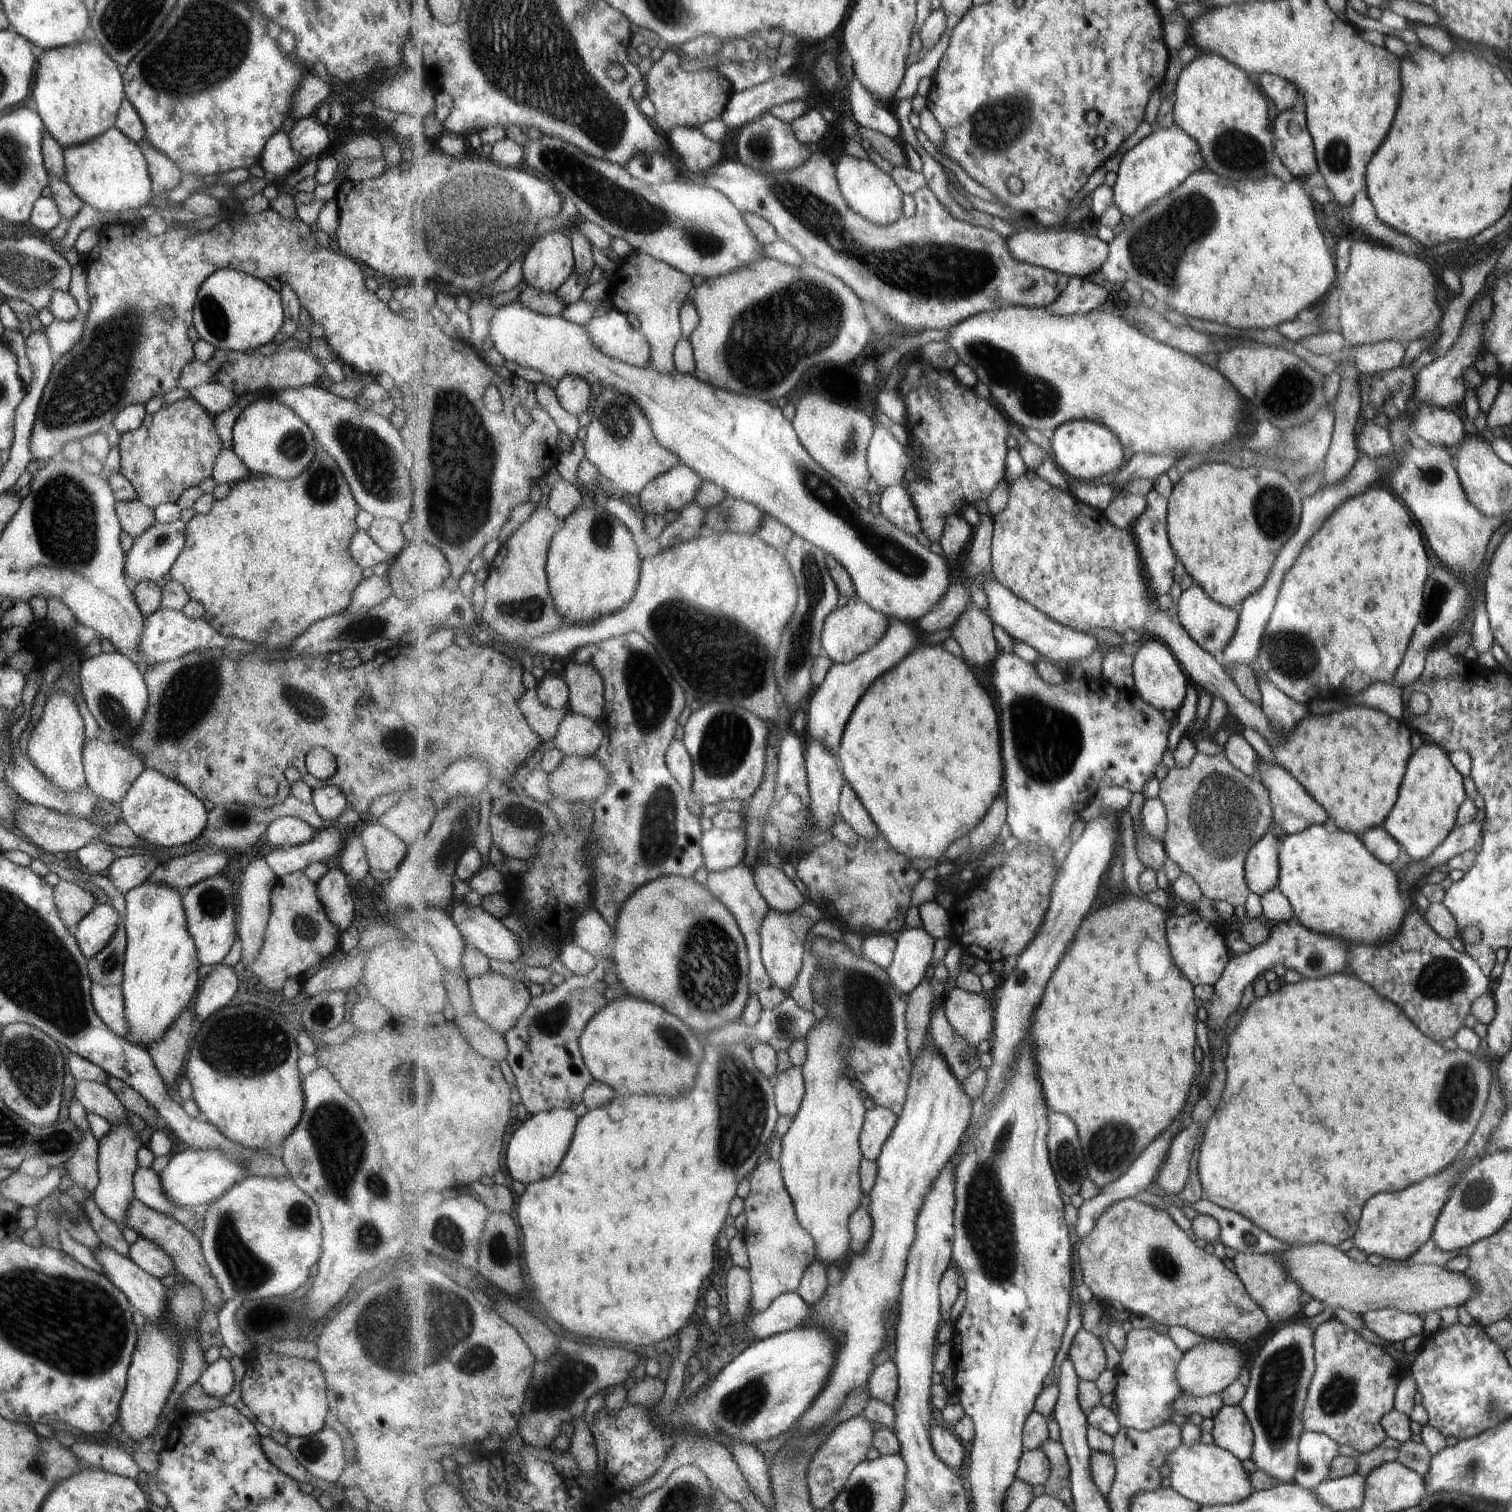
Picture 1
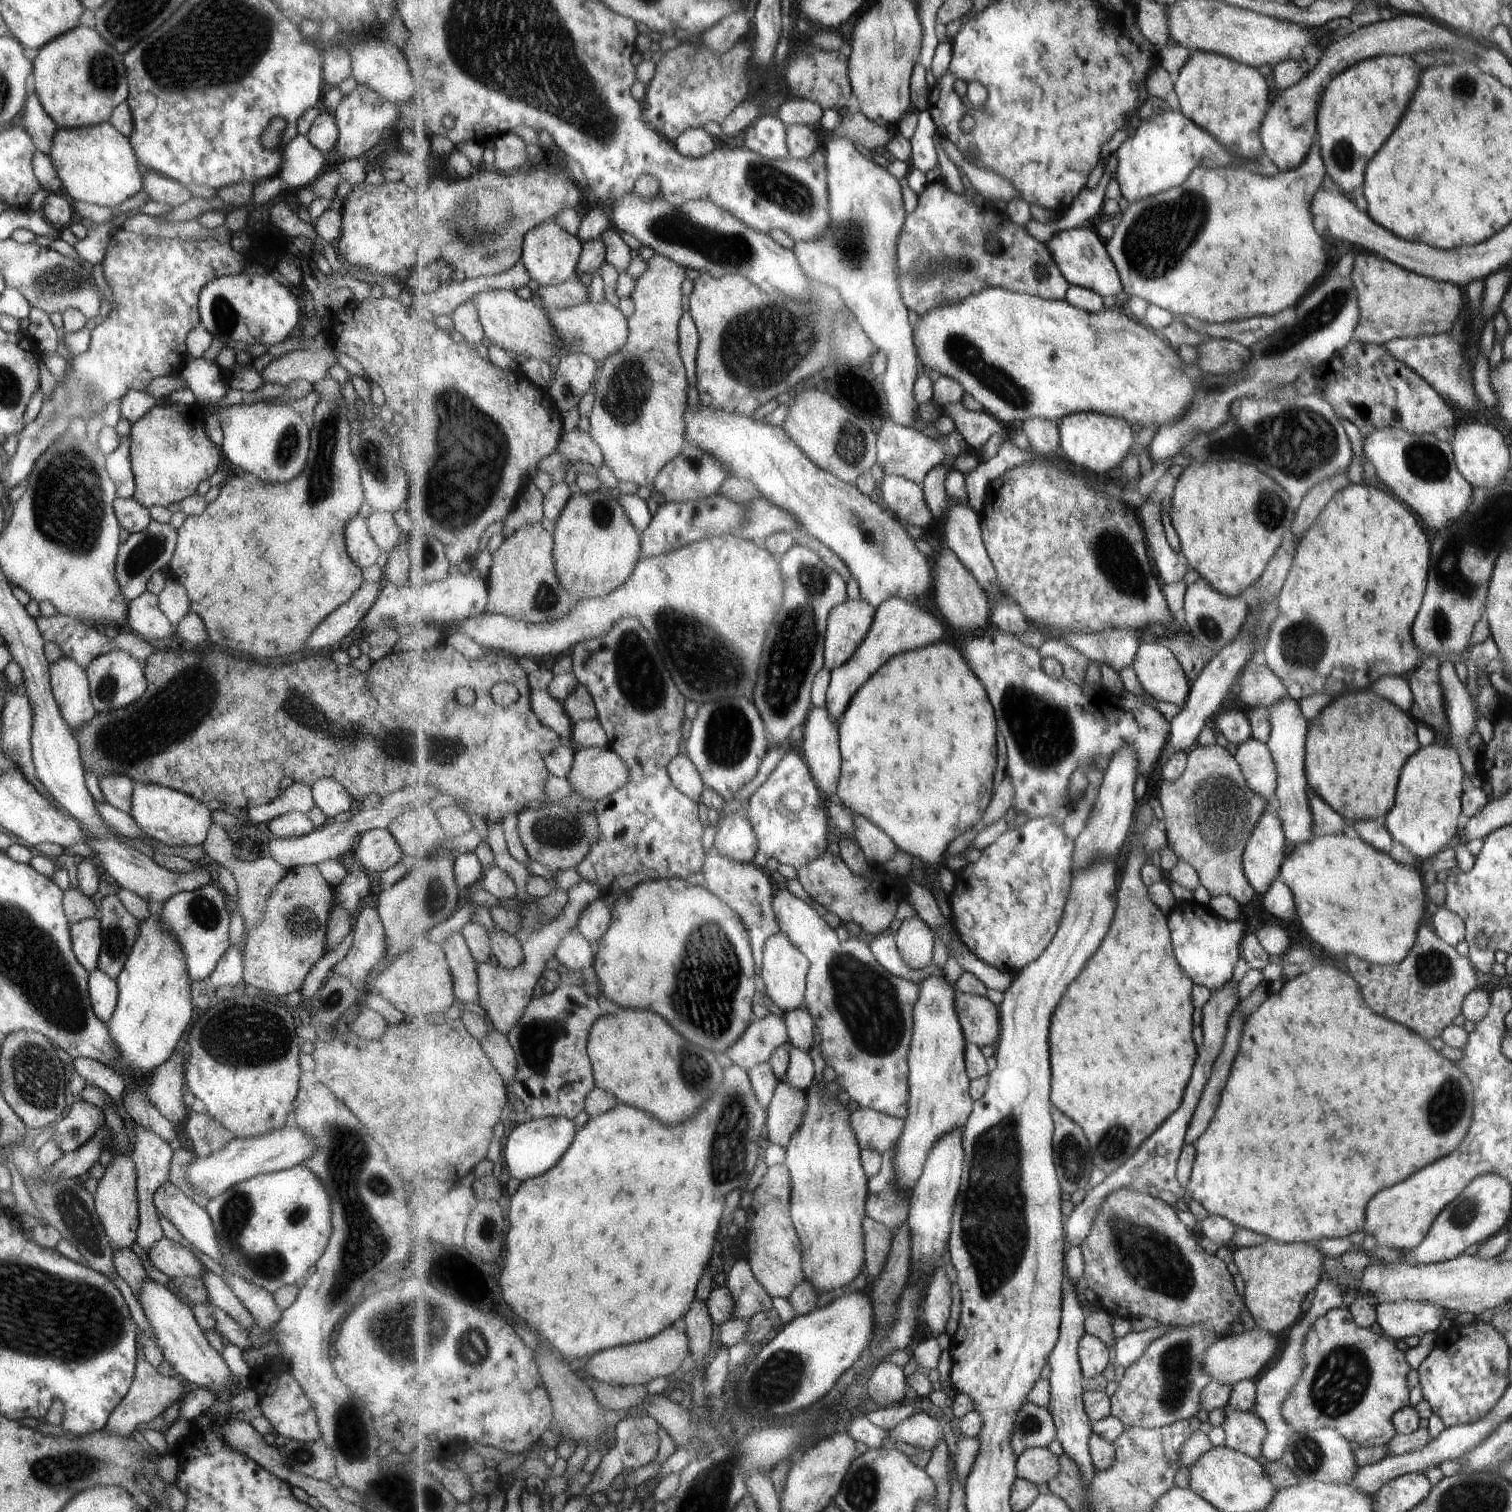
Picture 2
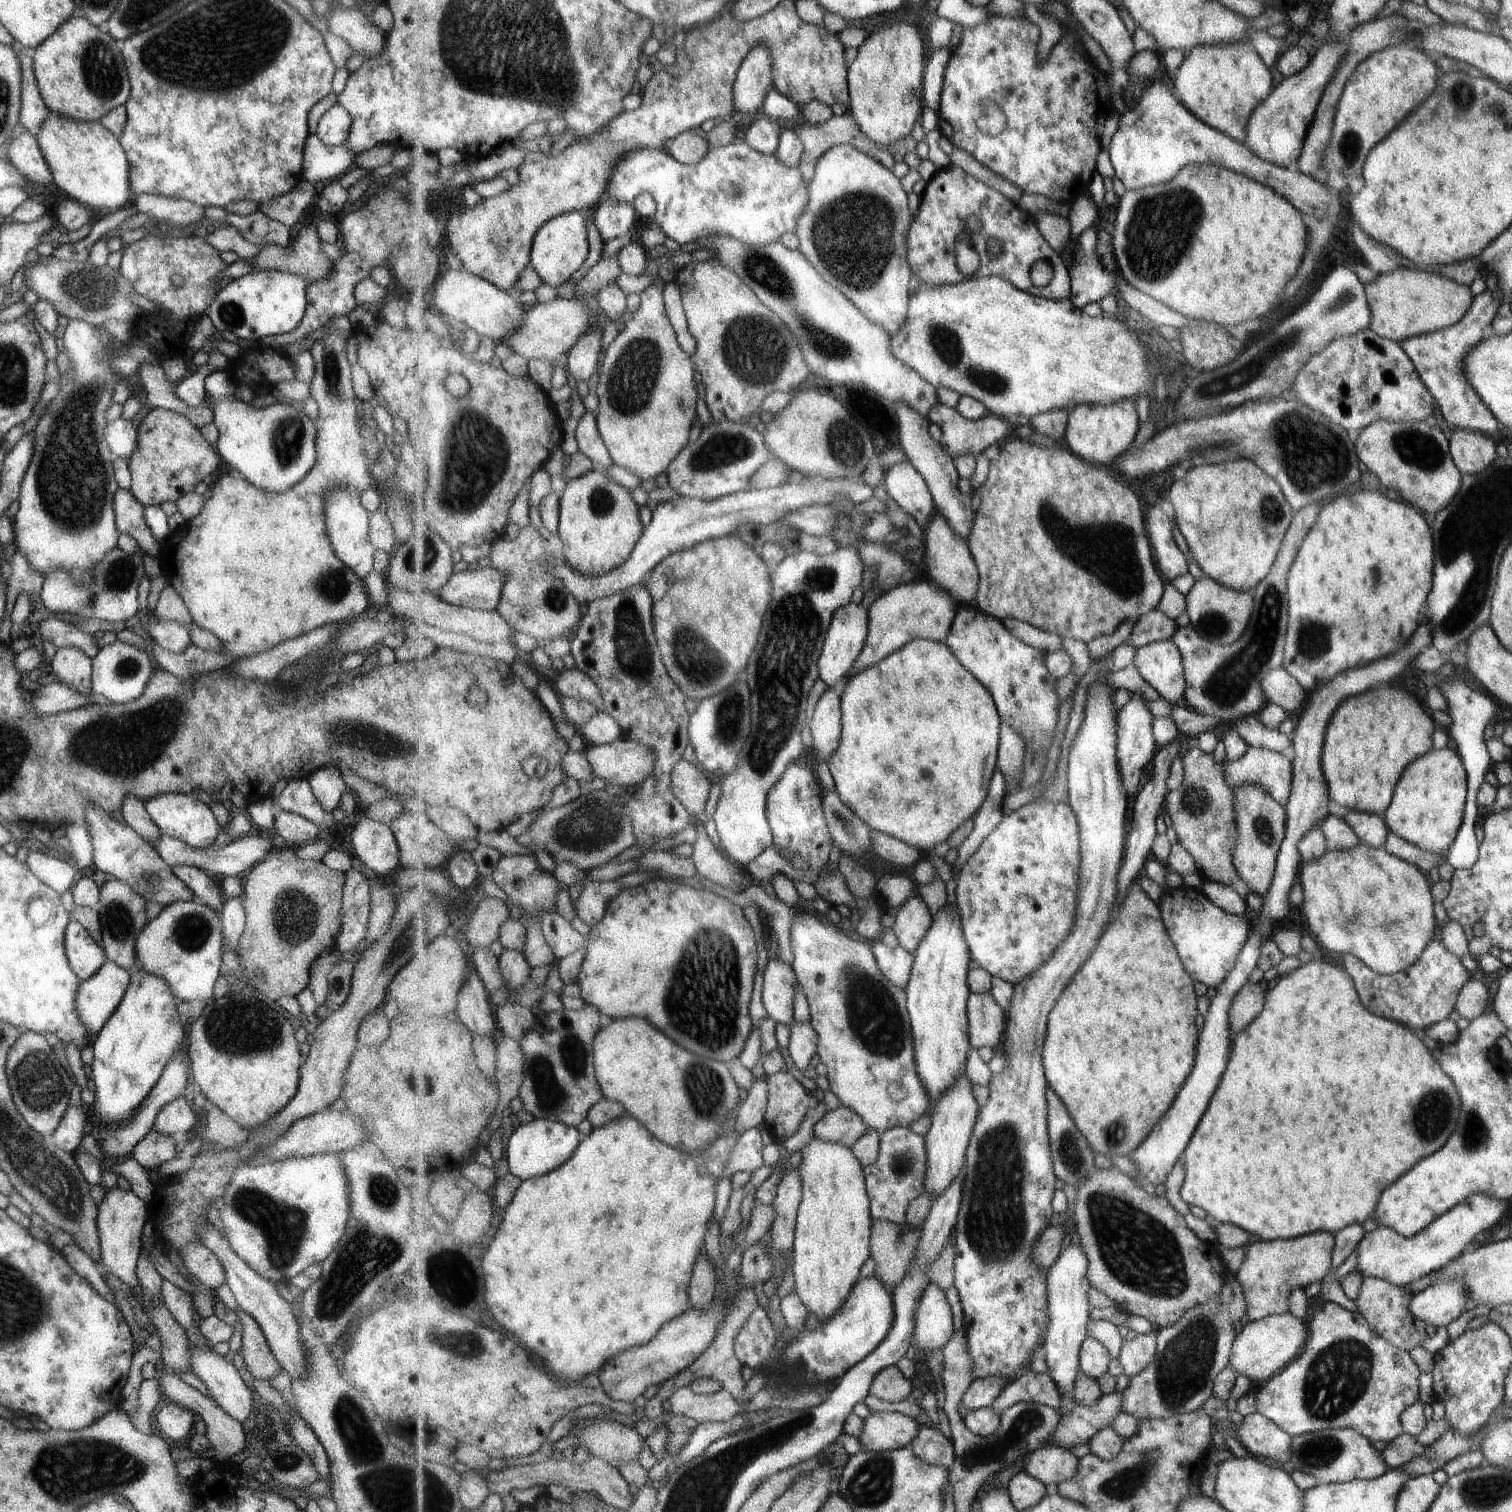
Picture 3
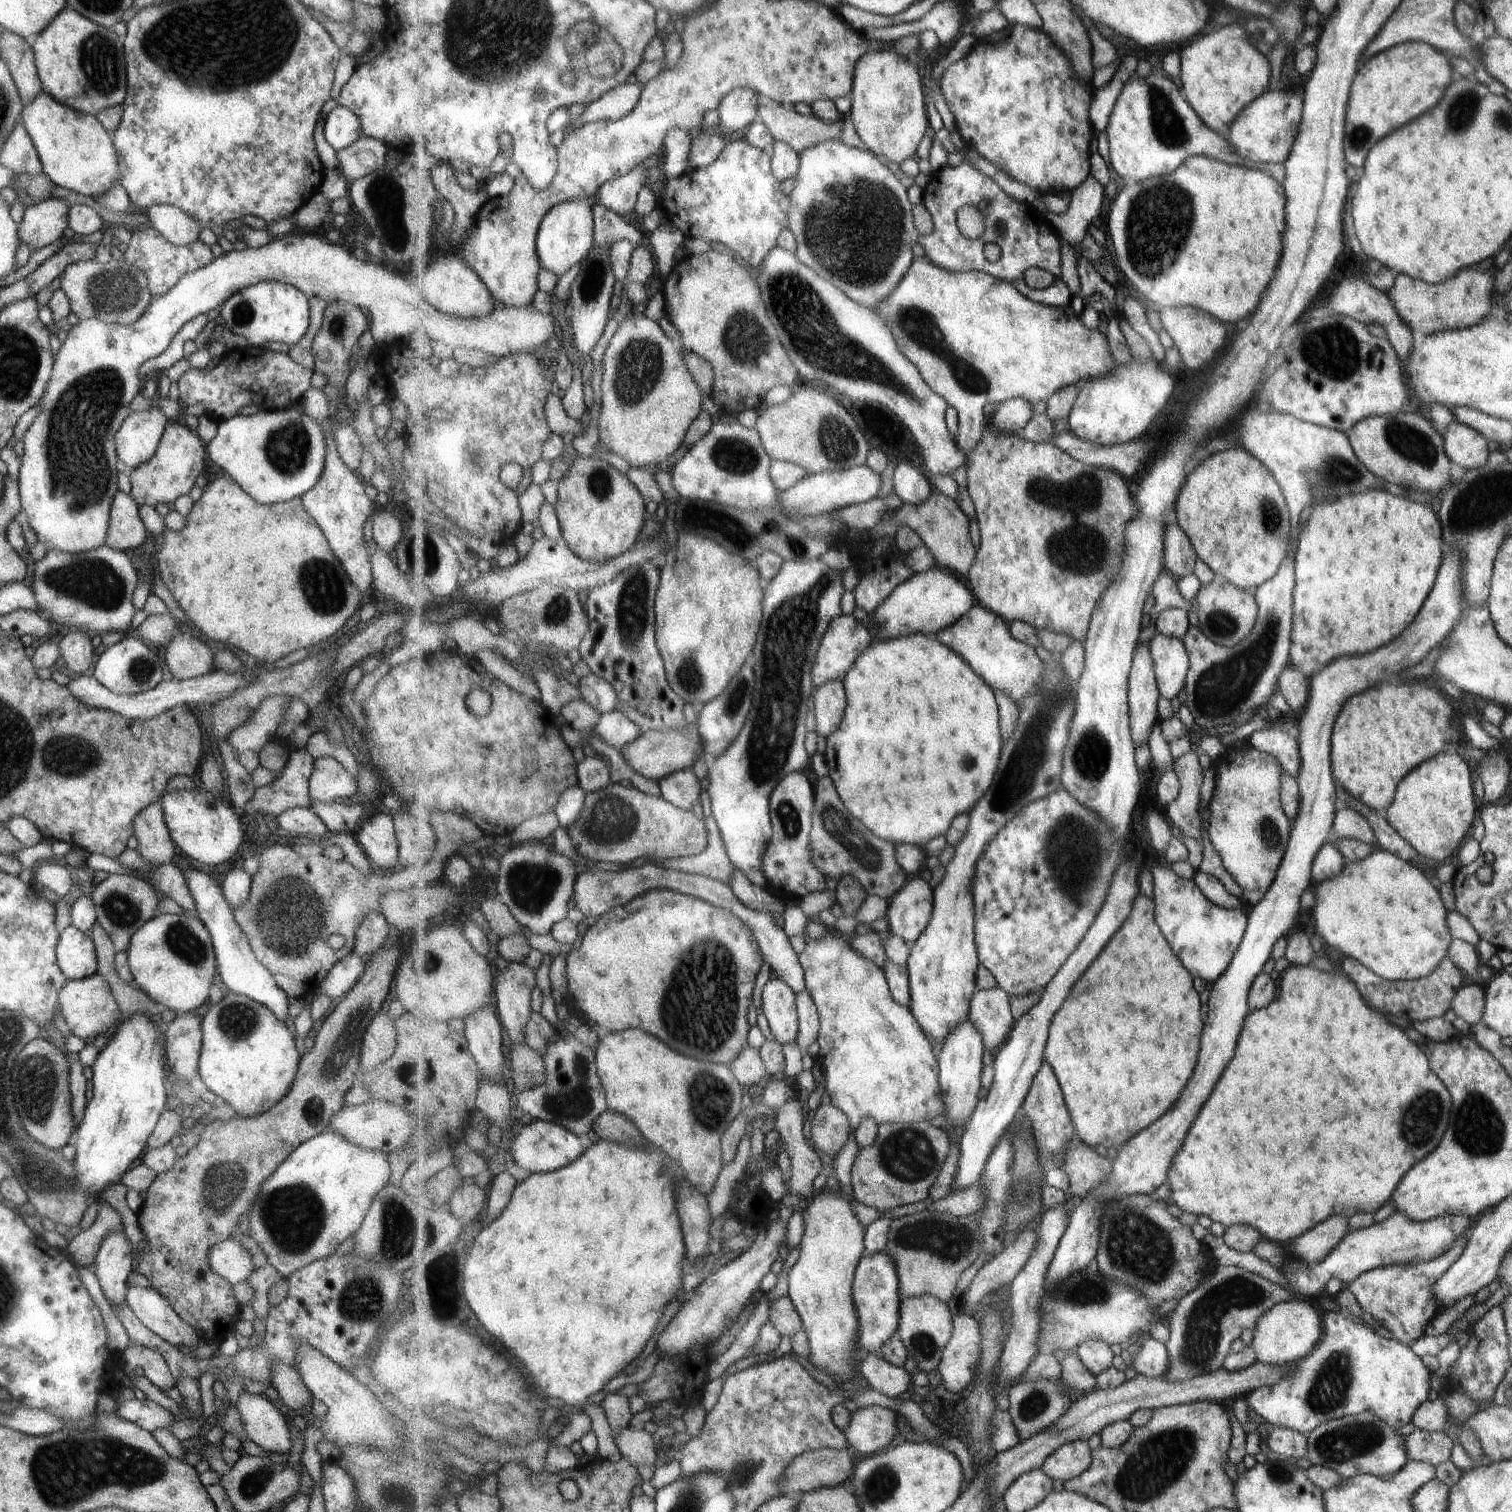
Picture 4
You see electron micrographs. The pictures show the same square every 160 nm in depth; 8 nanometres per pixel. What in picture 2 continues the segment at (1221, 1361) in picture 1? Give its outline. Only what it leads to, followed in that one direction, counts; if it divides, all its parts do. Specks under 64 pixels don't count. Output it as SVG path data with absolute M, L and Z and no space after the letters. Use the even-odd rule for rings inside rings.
M1244 1329L1237 1334L1217 1337L1204 1354L1204 1370L1210 1381L1232 1387L1239 1381L1255 1380L1265 1368L1271 1357L1276 1356L1277 1340L1261 1329Z

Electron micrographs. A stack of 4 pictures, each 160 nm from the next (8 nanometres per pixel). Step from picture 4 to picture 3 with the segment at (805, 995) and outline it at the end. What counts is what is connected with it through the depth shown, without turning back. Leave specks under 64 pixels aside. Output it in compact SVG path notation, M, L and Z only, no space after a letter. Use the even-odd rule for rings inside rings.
M811 1023L793 1024L790 1029L788 1051L794 1066L799 1071L805 1070L811 1064L813 1056L818 1054L818 1034Z

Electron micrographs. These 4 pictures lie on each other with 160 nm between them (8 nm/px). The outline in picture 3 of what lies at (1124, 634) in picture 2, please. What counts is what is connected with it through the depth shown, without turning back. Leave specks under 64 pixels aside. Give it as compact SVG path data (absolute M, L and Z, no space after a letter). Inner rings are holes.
M1157 608L1138 618L1125 643L1137 650L1157 641L1172 640L1177 629L1175 621Z

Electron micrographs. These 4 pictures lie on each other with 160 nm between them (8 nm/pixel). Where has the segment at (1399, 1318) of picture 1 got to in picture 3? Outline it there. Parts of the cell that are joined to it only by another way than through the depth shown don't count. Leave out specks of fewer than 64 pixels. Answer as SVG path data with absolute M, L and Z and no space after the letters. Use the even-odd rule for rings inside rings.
M1460 1279L1440 1282L1415 1293L1409 1299L1408 1313L1424 1325L1445 1328L1464 1311L1466 1299Z

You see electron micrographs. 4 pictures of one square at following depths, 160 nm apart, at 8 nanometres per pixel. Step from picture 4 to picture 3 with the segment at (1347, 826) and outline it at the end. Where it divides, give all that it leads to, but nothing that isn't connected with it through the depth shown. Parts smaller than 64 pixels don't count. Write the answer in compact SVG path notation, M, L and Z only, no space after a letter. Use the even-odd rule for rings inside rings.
M1349 810L1342 820L1355 833L1359 843L1379 849L1385 842L1388 829L1379 816Z

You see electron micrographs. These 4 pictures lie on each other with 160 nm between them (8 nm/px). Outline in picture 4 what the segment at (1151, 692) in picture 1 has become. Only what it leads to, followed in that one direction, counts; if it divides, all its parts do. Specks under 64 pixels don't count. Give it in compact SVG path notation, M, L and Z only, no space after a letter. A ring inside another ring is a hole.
M1154 632L1150 646L1156 663L1160 695L1170 702L1180 699L1191 673L1191 654L1185 642Z

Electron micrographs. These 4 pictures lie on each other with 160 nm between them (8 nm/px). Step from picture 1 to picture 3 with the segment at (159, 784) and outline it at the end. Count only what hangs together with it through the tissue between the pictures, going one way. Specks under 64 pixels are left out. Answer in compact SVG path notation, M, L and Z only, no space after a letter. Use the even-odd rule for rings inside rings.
M163 793L142 802L149 818L158 826L161 835L167 835L181 841L188 847L202 849L209 847L219 828L209 805L199 801L194 794Z

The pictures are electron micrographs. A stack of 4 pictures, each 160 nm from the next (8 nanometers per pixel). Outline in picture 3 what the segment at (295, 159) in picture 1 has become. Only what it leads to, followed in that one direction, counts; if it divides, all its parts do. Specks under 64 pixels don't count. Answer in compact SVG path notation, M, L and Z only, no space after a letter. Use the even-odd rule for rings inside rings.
M316 135L305 138L301 179L309 183L339 179L357 167L355 156L341 145L323 144Z

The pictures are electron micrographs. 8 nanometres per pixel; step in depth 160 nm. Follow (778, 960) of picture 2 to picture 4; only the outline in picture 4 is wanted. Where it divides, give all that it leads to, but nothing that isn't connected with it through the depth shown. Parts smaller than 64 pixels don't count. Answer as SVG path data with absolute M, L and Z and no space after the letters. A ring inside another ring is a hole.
M777 977L764 986L762 1003L770 1030L776 1041L787 1046L797 1044L800 1037L800 1015L796 992L783 979Z

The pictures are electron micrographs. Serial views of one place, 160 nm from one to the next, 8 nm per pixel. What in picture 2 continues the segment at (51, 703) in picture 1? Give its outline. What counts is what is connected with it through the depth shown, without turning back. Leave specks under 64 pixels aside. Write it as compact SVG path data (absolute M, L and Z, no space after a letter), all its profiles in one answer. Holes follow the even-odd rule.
M63 656L48 665L48 673L61 718L73 732L95 713L85 671L76 662Z

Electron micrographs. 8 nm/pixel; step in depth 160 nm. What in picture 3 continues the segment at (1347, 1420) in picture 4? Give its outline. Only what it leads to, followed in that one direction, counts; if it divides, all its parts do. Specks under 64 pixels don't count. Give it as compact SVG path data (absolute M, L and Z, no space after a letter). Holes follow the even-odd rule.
M1323 1429L1294 1436L1290 1442L1290 1462L1295 1471L1312 1476L1318 1483L1346 1483L1355 1479L1374 1479L1388 1470L1380 1452L1353 1429Z

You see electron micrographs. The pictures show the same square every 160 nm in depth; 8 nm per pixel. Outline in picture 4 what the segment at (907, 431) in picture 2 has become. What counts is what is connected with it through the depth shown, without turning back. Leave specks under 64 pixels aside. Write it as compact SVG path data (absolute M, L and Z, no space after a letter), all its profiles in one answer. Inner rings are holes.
M1013 398L1008 402L1003 402L993 418L993 427L999 432L1012 433L1025 428L1034 418L1033 407L1035 404L1025 400L1025 398Z

